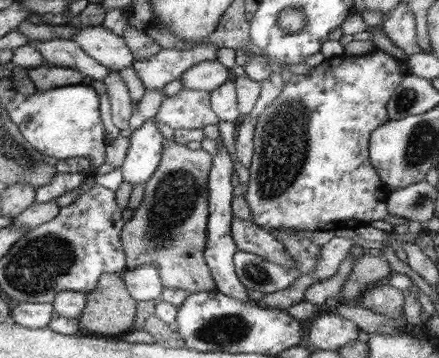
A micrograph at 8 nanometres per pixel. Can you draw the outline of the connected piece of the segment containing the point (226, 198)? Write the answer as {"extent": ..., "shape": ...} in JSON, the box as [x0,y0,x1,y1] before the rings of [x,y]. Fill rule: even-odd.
{"extent":[204,136,251,303],"shape":[[[218,136],[218,152],[214,157],[214,165],[212,165],[210,177],[208,178],[208,187],[210,188],[210,218],[208,219],[208,242],[204,249],[204,259],[207,260],[208,267],[211,268],[214,275],[217,290],[224,292],[224,295],[230,295],[234,299],[240,299],[242,303],[250,301],[251,297],[246,291],[246,287],[242,285],[240,278],[234,267],[234,254],[238,251],[235,241],[231,235],[231,221],[234,219],[233,209],[231,208],[234,195],[234,186],[232,186],[232,174],[235,172],[234,163],[230,158],[230,152],[226,150],[226,146],[222,143],[222,136]]]}

